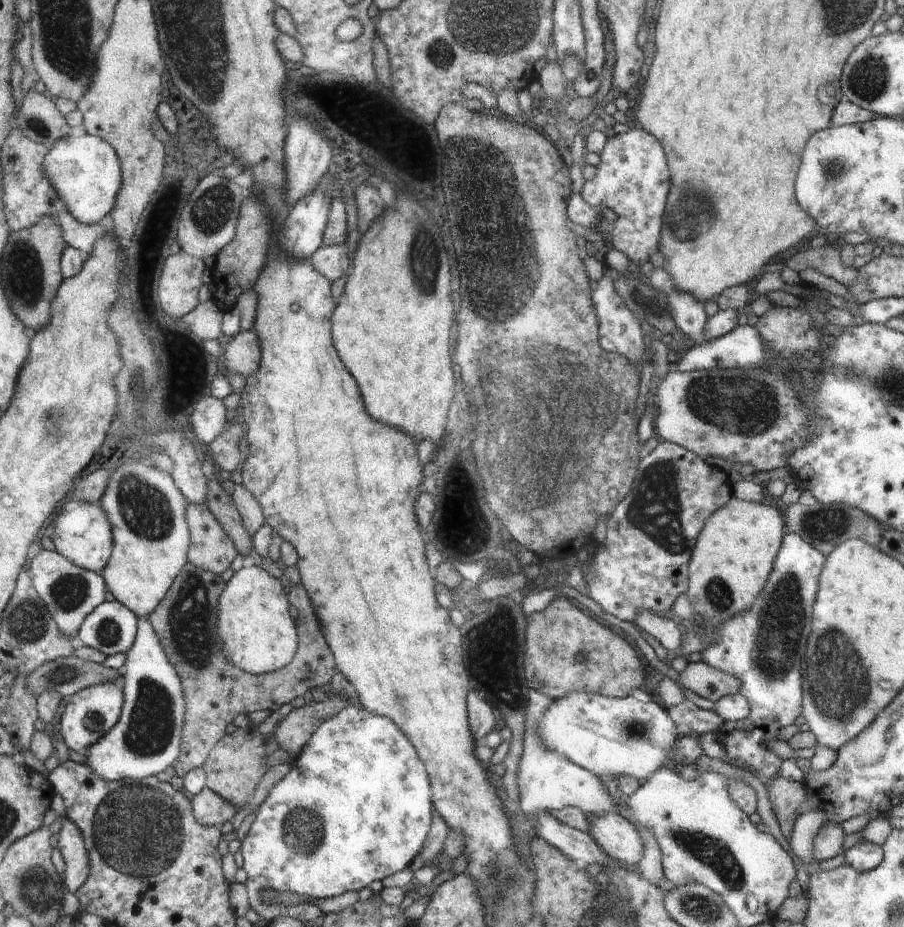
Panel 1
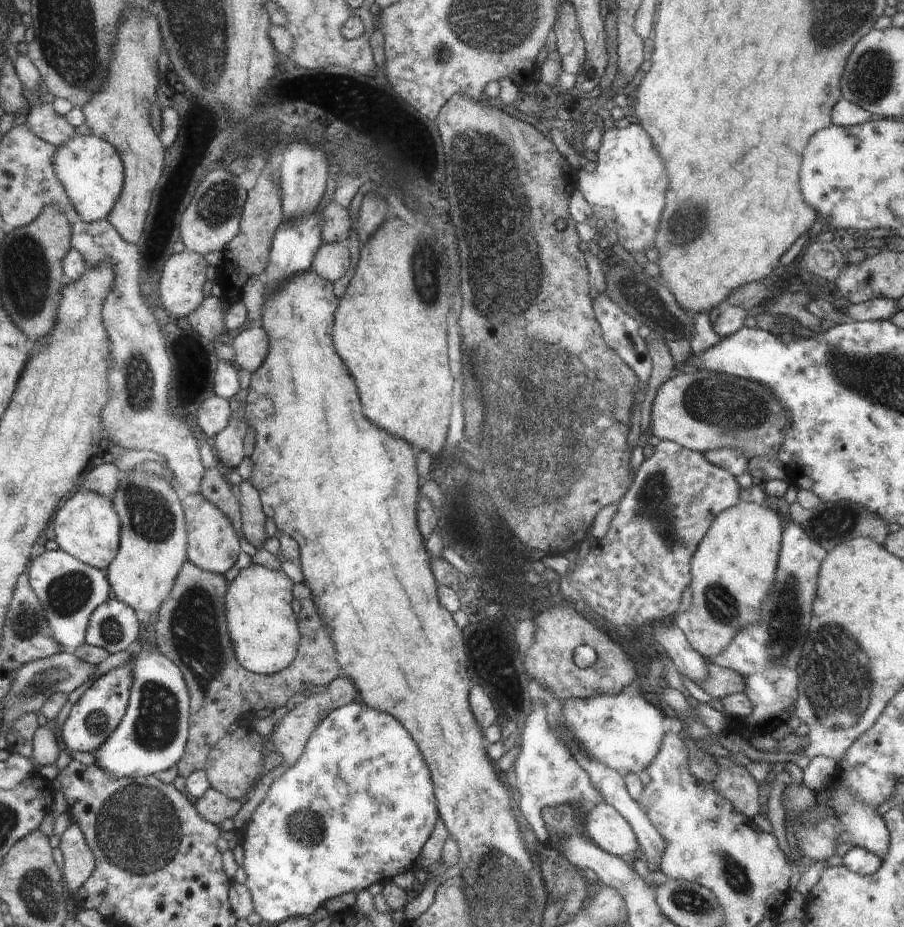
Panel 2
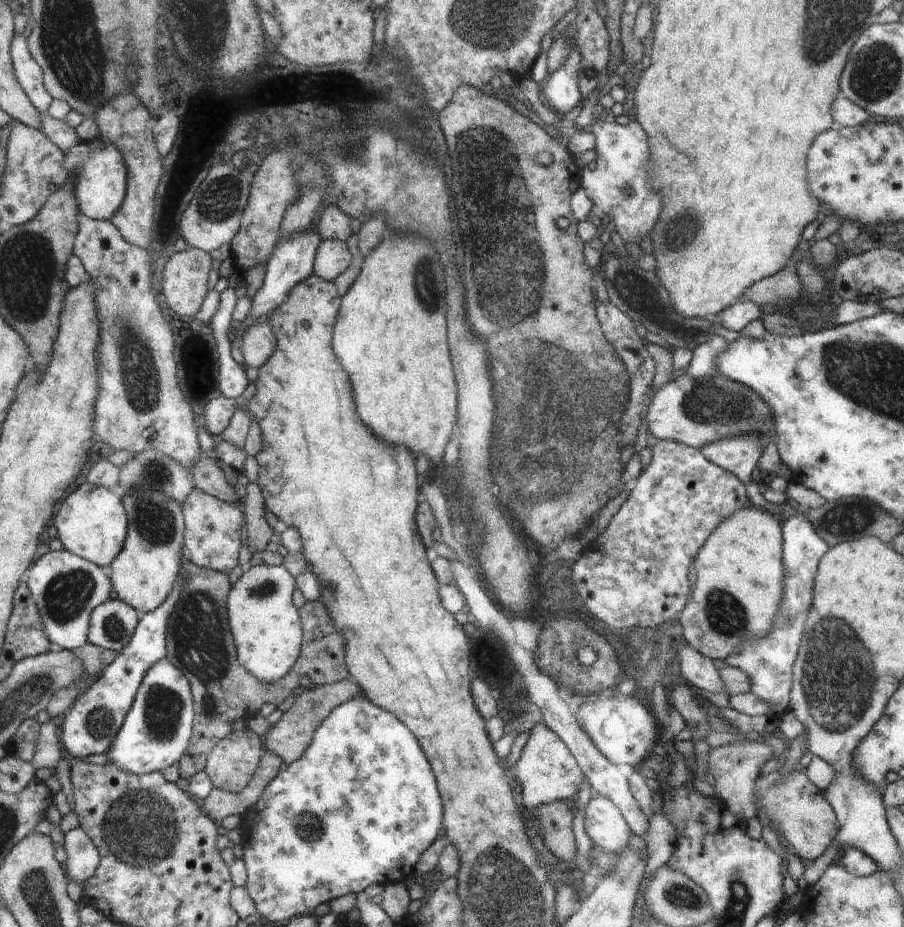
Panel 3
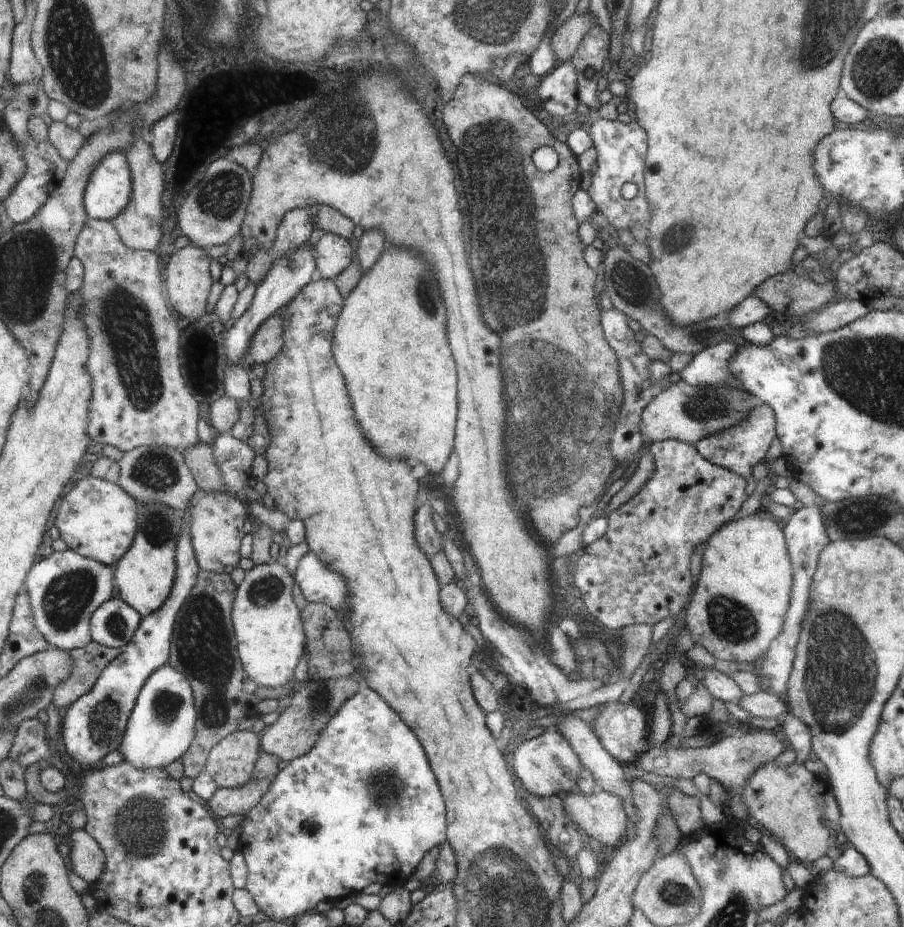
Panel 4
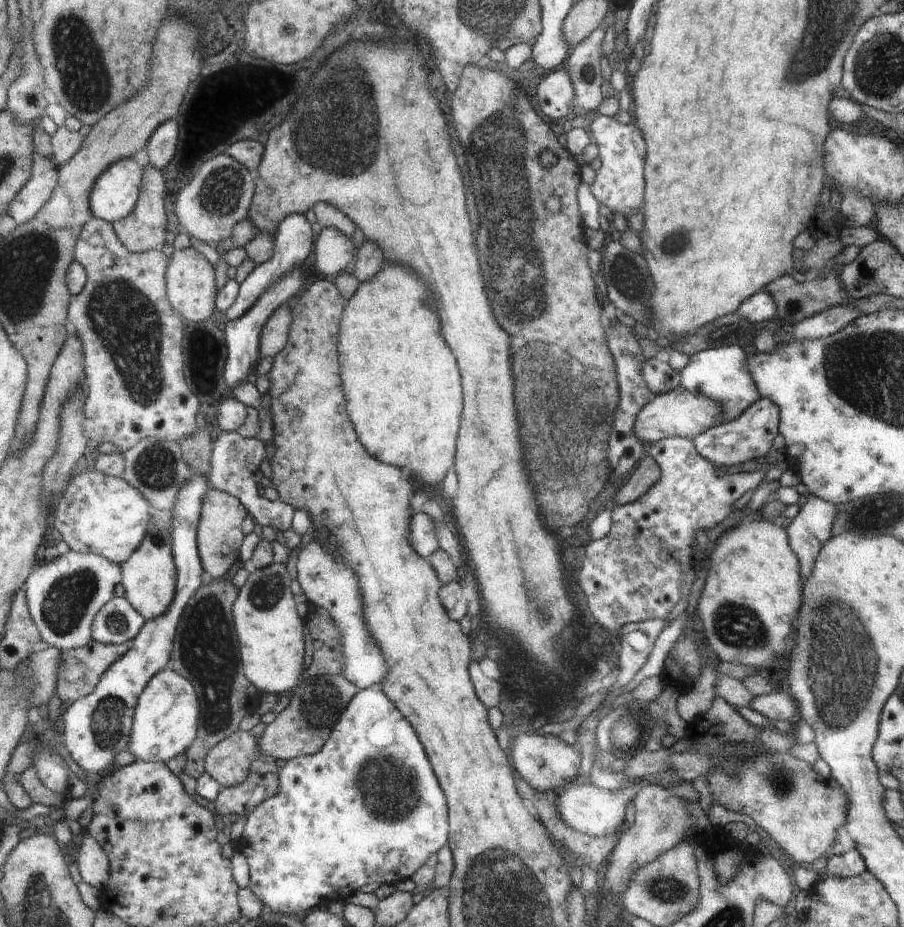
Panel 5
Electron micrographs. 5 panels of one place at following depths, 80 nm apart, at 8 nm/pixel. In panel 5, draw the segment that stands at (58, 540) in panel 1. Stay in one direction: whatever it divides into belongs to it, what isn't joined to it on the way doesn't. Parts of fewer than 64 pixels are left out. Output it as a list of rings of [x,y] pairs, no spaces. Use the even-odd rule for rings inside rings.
[[[97,469],[73,478],[55,509],[53,522],[73,551],[102,554],[122,566],[145,544],[150,522],[156,516],[154,504],[142,490],[126,478]]]

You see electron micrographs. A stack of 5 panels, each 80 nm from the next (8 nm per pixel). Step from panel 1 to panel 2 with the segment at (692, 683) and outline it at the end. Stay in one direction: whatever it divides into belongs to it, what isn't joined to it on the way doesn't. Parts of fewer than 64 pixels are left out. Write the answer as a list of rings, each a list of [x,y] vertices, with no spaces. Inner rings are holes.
[[[708,662],[708,670],[710,670],[710,674],[708,674],[710,678],[706,682],[702,682],[700,688],[710,696],[722,699],[727,695],[744,693],[745,679],[742,678],[742,674],[717,666],[715,663],[712,664],[712,662]]]

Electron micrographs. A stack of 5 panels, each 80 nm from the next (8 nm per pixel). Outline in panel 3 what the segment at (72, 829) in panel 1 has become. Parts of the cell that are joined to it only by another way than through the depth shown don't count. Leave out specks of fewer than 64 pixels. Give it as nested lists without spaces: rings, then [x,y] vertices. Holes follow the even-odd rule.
[[[78,827],[66,835],[65,848],[68,852],[66,867],[70,879],[88,883],[96,876],[104,860],[96,842],[84,828]]]

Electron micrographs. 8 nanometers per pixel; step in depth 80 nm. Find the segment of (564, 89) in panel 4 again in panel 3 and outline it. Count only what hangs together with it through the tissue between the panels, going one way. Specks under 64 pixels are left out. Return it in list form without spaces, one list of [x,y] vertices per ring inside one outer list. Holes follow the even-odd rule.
[[[576,48],[561,69],[550,73],[550,80],[542,90],[542,99],[546,99],[561,116],[582,102],[578,86],[580,70],[581,54]]]

